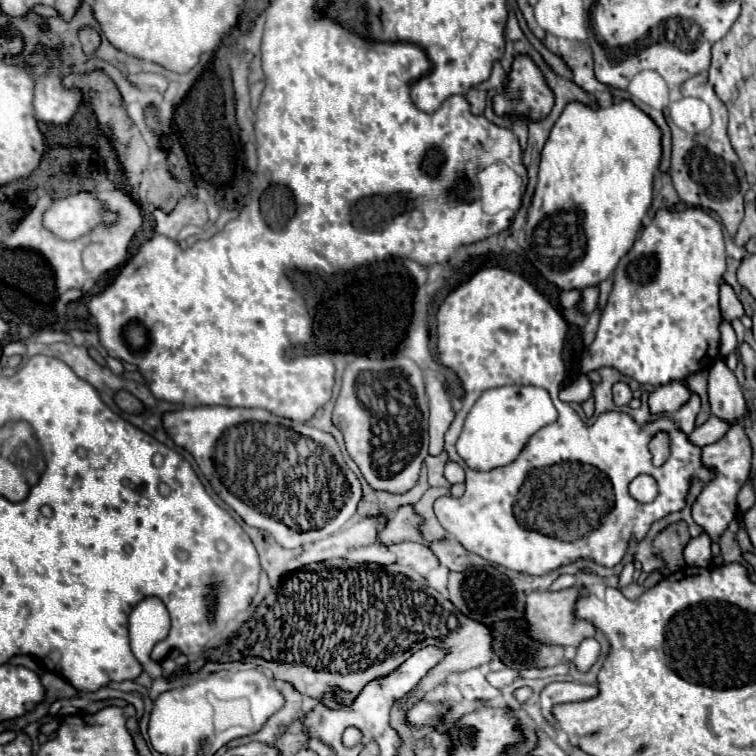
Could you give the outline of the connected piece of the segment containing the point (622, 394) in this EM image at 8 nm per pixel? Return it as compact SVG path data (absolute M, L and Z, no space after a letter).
M619 382L619 384L613 386L613 400L615 400L617 406L629 404L629 400L631 400L631 390L629 390L629 386L627 386L625 382Z

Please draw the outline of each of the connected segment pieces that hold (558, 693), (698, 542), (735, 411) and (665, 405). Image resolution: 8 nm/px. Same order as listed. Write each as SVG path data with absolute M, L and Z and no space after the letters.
M553 682L553 684L543 688L543 692L539 696L539 702L541 702L541 710L543 710L543 716L547 718L547 722L555 724L553 716L551 716L551 708L555 704L589 700L589 698L595 698L597 694L599 694L597 686L577 684L577 682Z
M701 534L697 538L691 538L691 542L685 548L685 564L687 566L701 566L707 568L711 560L711 540Z
M717 358L709 368L709 404L711 412L727 422L743 418L747 412L741 386L721 358Z
M681 382L659 386L655 392L649 394L649 410L653 414L663 414L663 412L671 412L673 414L687 400L689 400L689 390Z

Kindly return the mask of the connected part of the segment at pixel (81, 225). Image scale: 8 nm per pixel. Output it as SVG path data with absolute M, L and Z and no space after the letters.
M79 192L65 200L57 200L43 218L47 230L63 240L75 240L87 234L99 220L111 220L103 214L99 202L89 192Z

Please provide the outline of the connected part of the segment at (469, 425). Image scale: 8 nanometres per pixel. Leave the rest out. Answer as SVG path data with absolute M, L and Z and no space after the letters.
M499 386L485 390L465 418L457 442L459 456L471 470L493 470L517 460L529 438L557 420L557 410L549 392L535 386Z

